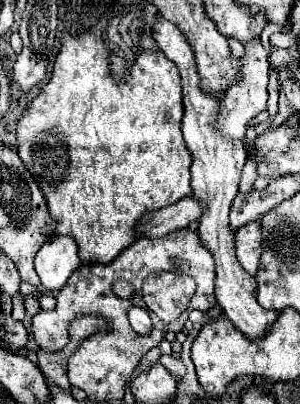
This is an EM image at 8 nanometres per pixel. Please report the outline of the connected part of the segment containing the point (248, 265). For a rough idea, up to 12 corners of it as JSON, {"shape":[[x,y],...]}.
{"shape":[[258,222],[236,230],[242,268],[254,276],[260,266],[262,232]]}

